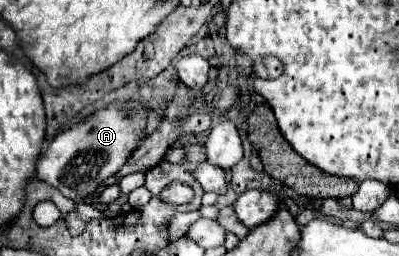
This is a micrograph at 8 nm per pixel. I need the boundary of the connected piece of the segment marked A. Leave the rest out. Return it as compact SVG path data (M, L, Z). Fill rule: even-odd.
M117 98L109 102L105 108L93 112L89 118L59 132L55 140L49 144L47 152L39 156L37 178L43 182L49 182L55 188L61 188L61 192L77 204L75 210L66 216L66 223L71 234L81 234L87 222L94 218L107 218L92 204L86 204L85 198L93 194L99 188L99 184L103 184L107 178L115 176L119 168L127 162L127 158L147 138L145 134L147 112L149 112L149 102L145 98ZM127 108L133 110L131 116L125 114Z

